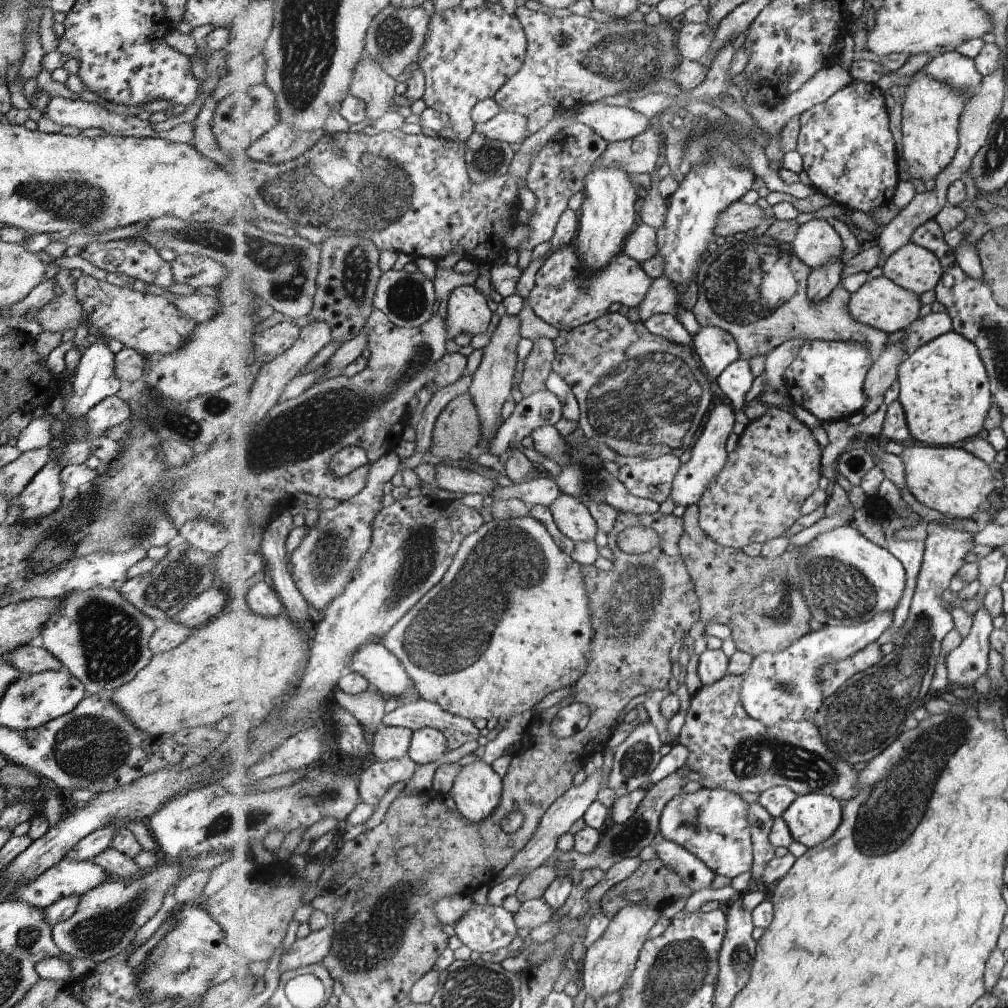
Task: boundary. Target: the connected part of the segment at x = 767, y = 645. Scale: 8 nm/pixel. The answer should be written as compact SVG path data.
M698 505L686 507L685 512L686 533L680 538L679 546L686 558L688 569L691 570L691 580L695 584L695 592L701 606L701 618L691 626L687 632L687 639L681 648L687 648L689 640L693 641L704 634L704 626L710 624L723 624L730 629L730 637L734 642L735 649L752 655L765 654L767 651L779 652L790 647L802 636L811 632L809 620L813 618L811 606L808 605L805 592L803 592L803 578L801 578L800 556L806 551L806 546L795 548L785 552L779 558L764 558L760 555L750 557L741 551L740 548L723 546L716 543L700 527L700 508Z

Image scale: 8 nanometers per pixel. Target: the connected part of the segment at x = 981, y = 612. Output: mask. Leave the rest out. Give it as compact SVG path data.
M983 604L976 612L971 634L947 656L950 690L975 686L986 676L993 631L993 616Z

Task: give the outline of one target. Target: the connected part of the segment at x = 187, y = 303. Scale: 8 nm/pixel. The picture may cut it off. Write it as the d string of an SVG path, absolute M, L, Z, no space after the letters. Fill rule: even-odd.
M212 289L198 291L190 295L179 295L172 301L172 304L180 313L196 323L202 323L214 317L218 309L216 296Z

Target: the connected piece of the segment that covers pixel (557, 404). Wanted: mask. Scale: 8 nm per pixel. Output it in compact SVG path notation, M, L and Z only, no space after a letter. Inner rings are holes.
M549 389L524 397L512 414L502 423L493 440L489 442L489 453L496 457L531 436L535 429L545 425L556 425L564 417L561 400Z

